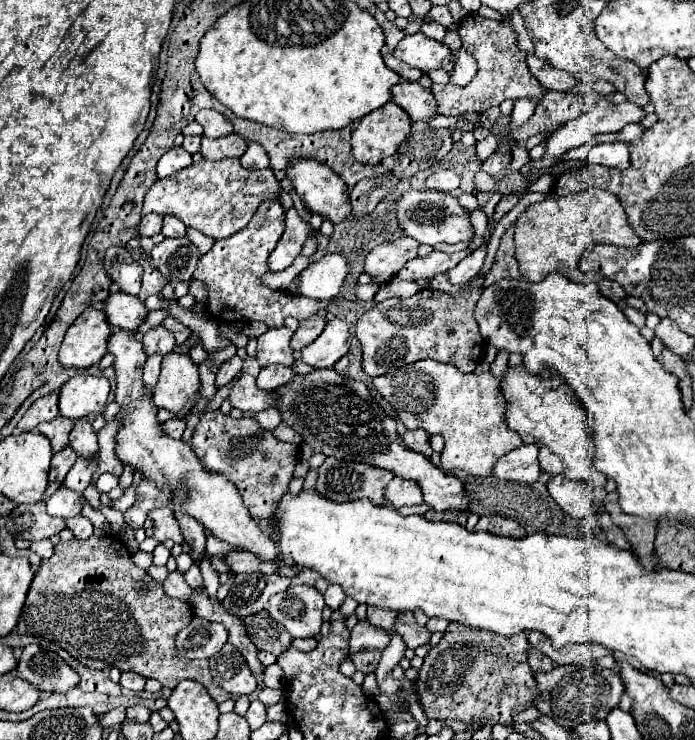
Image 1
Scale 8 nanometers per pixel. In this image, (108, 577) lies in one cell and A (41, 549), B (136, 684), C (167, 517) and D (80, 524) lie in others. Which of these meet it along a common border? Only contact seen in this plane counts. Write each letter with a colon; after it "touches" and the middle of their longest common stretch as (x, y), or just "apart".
A: touches (51, 555)
B: touches (136, 672)
C: apart
D: touches (83, 539)

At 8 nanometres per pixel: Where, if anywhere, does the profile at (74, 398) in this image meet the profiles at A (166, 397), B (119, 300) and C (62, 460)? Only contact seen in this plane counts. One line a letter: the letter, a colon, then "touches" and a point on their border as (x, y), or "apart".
A: apart
B: apart
C: apart

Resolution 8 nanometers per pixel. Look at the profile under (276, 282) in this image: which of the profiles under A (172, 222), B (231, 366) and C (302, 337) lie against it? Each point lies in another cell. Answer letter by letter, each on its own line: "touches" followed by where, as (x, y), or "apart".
A: apart
B: apart
C: apart

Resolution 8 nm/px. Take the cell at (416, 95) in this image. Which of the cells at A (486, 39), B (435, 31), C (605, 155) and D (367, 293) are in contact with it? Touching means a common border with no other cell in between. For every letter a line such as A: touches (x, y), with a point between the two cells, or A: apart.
A: touches (434, 99)
B: apart
C: apart
D: apart

